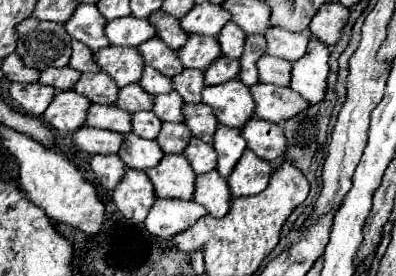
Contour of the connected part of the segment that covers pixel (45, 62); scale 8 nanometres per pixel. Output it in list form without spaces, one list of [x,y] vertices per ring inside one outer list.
[[[26,18],[16,26],[18,48],[22,62],[30,68],[44,70],[48,66],[62,68],[70,58],[70,38],[60,22],[44,22]]]

